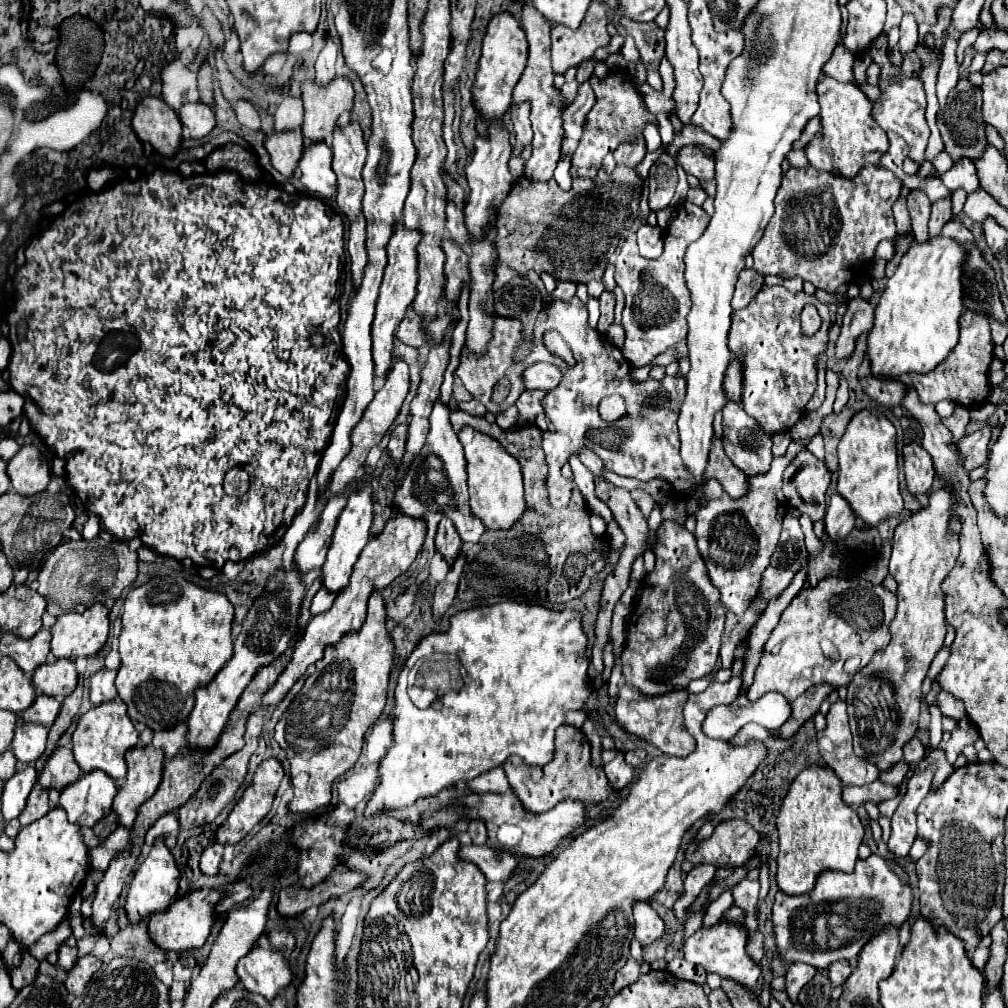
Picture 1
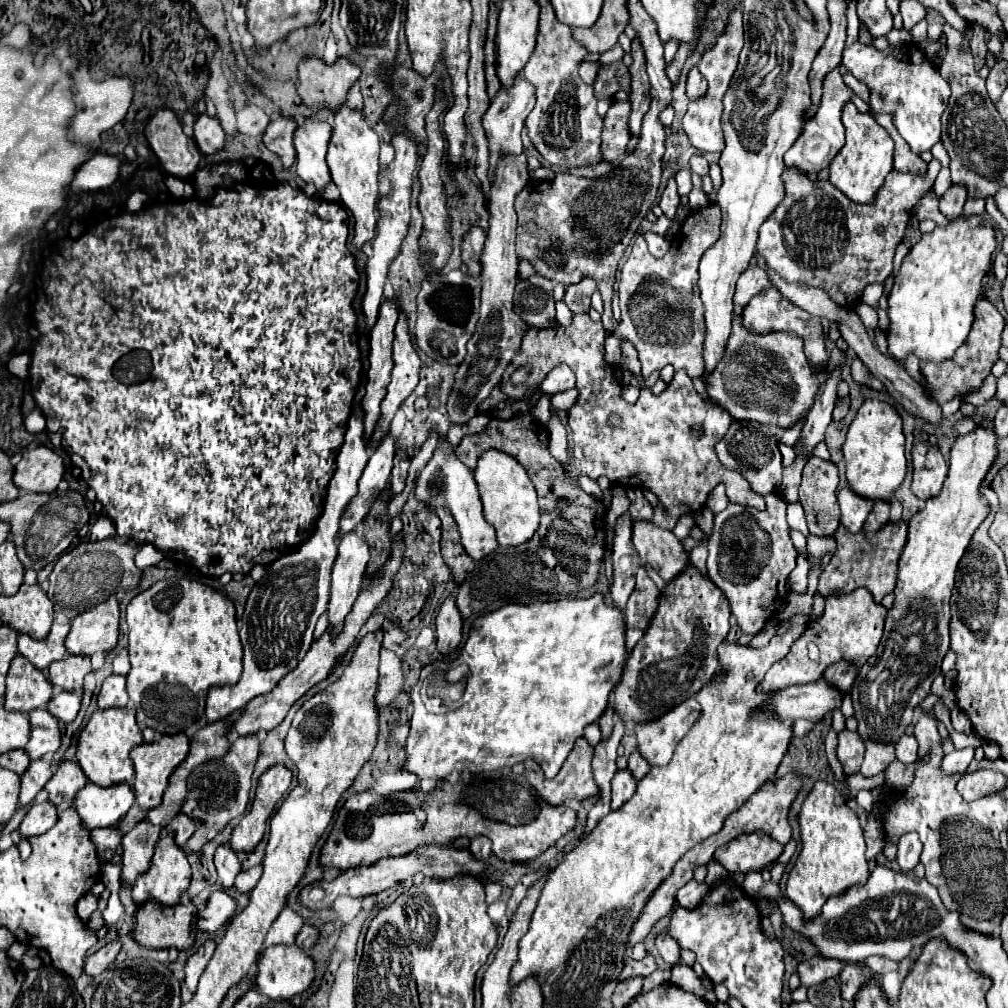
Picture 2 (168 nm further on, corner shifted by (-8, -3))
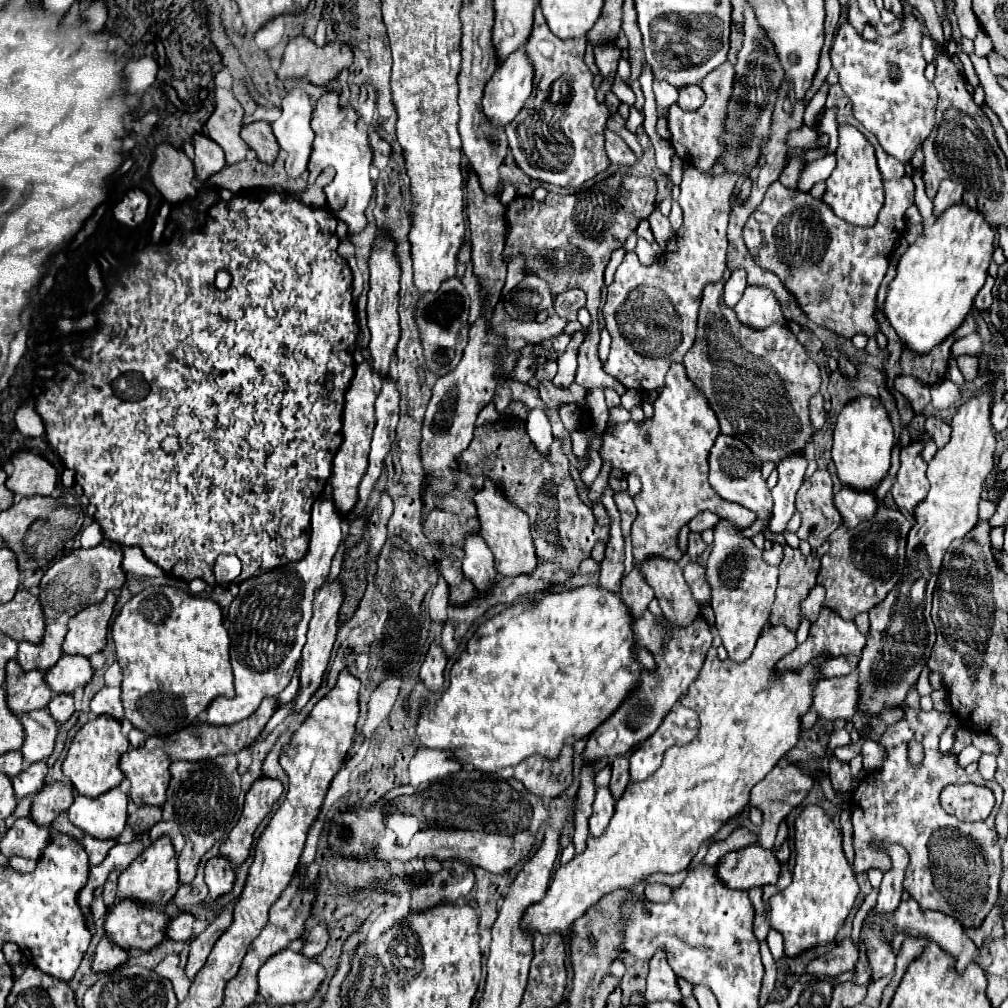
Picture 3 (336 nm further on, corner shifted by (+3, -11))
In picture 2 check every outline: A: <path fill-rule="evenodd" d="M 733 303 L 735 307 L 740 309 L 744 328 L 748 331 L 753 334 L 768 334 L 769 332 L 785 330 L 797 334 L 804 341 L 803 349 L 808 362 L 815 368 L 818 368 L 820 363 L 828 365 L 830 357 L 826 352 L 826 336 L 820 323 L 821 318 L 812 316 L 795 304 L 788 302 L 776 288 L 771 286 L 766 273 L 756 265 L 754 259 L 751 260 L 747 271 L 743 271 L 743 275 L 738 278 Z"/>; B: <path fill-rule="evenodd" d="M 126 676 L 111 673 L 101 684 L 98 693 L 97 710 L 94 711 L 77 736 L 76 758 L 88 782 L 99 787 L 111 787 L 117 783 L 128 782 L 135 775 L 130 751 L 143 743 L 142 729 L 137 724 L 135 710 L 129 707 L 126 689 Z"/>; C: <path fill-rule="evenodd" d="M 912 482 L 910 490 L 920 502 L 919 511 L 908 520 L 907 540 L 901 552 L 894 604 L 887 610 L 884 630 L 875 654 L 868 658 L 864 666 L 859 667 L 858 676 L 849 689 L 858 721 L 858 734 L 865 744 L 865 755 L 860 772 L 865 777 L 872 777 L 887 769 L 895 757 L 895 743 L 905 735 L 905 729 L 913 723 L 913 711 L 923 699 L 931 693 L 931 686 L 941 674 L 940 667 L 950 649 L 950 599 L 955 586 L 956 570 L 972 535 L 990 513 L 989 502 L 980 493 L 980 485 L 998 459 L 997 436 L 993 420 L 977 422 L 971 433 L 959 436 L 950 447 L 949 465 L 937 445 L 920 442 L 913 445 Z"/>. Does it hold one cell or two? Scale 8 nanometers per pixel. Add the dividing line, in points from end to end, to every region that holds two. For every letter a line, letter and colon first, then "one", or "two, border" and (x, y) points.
A: two, border (770, 285), (768, 288), (761, 290), (746, 306), (740, 309)
B: two, border (128, 707), (111, 707), (97, 710)
C: two, border (949, 465), (941, 488), (923, 502)

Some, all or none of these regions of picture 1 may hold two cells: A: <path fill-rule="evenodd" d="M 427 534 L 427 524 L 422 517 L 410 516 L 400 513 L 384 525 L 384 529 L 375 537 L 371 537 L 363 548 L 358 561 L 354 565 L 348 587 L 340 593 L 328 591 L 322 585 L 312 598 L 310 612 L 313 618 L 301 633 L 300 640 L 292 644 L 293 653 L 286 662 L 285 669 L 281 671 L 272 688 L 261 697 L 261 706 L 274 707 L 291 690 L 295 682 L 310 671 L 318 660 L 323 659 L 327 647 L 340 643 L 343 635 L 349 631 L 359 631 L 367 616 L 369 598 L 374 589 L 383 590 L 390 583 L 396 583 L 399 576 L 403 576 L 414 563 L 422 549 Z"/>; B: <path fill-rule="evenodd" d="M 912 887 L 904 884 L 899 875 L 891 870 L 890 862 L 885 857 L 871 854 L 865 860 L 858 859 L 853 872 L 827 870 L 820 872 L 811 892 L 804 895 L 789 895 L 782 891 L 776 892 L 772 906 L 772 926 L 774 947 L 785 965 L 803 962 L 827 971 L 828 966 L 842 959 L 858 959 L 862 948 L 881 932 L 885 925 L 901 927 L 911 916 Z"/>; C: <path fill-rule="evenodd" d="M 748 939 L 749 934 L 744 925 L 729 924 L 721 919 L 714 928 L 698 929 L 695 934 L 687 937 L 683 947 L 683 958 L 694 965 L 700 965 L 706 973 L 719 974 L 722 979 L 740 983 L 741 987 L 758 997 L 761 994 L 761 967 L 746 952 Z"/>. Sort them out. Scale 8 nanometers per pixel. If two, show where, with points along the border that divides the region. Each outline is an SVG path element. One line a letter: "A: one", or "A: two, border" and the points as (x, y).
A: two, border (338, 593), (330, 607), (313, 614)
B: one
C: one

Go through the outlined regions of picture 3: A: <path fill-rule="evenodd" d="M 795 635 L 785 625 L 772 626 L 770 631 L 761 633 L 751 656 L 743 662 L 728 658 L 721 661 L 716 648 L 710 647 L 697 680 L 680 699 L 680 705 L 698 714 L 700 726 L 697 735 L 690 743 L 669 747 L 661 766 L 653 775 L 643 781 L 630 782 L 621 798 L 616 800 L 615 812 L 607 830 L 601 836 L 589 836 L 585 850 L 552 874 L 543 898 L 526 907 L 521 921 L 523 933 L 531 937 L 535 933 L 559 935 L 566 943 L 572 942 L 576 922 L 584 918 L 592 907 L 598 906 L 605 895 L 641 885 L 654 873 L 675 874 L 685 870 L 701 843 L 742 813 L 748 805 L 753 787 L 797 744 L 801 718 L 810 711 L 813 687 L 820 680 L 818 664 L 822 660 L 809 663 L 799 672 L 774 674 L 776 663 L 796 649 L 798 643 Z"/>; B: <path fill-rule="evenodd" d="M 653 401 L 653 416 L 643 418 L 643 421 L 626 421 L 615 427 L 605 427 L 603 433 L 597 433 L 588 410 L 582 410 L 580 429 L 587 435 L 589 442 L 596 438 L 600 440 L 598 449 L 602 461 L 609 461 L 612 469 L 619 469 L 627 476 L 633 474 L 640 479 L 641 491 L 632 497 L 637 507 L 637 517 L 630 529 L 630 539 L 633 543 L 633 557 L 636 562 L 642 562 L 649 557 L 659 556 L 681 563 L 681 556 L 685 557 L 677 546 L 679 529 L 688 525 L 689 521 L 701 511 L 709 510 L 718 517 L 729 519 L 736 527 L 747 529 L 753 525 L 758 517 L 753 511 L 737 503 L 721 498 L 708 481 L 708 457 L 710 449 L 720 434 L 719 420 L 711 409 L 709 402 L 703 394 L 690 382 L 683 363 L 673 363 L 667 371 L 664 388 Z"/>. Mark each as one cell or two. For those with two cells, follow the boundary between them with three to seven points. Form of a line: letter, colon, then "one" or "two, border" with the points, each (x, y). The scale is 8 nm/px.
A: one
B: one

